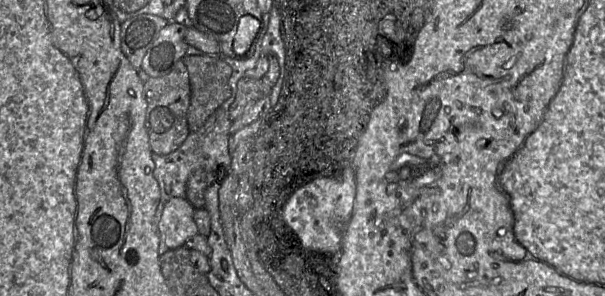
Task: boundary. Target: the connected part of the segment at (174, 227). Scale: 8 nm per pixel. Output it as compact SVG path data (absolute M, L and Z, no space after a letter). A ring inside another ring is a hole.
M174 197L165 204L158 227L169 249L185 246L186 241L198 233L194 211L186 198Z

